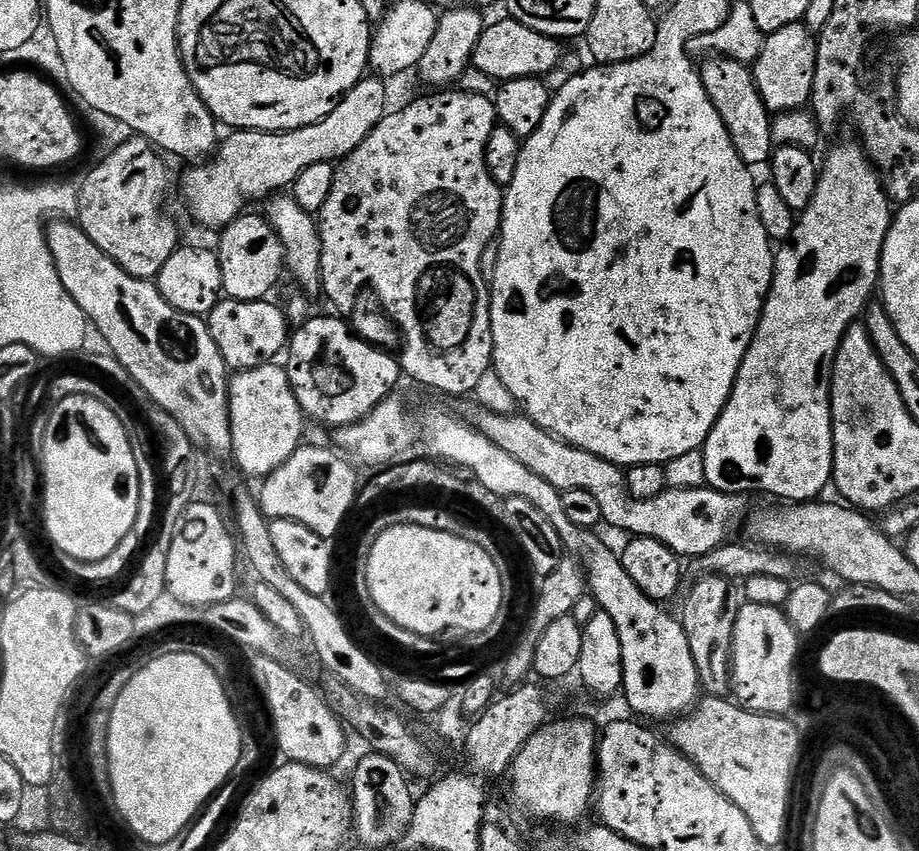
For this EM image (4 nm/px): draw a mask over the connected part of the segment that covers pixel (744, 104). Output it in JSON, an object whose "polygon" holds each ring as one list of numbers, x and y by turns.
{"polygon":[[727,56,708,58,703,63,699,65,702,86,706,86,706,94,710,94,714,110,722,114,722,122,726,122,726,130,730,130,730,142,734,142,734,150,738,150,742,162,746,165,767,165,774,151,774,120,762,102,762,94,758,94,751,67,737,60,729,60]]}

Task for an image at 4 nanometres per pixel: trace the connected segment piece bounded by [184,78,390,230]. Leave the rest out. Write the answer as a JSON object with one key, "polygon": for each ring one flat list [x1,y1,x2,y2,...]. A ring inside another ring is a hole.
{"polygon":[[365,78,359,80,353,88,348,91,336,104,335,110,326,118,314,122,305,128,290,130,289,132,245,132,243,130,233,131,232,136,228,136,219,141,218,147,214,153,214,158,207,162,197,163,184,176,184,200,188,203,188,208,192,211,192,216,200,224,205,224,208,228,223,230,227,224,236,219,245,211,244,208,251,200,263,201,273,194,283,193,291,189,292,183,306,170,306,166,314,166,318,162,332,164,339,162,344,157,349,156,382,122,382,118,389,111,388,88,383,79]]}

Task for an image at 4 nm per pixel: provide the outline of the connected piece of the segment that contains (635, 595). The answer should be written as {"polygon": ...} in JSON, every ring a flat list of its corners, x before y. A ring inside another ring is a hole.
{"polygon":[[444,412,426,413,424,424,422,420,422,440,428,443,429,450,433,452,429,453,437,461,469,468,472,471,469,473,486,486,493,497,517,496,530,502,530,506,538,506,538,510,546,514,550,526,558,530,558,538,562,538,565,549,584,565,588,592,595,598,597,609,608,614,618,630,624,671,622,695,637,712,637,717,653,716,656,720,671,721,683,717,701,699,698,667,681,621,675,615,672,617,661,601,650,599,638,587,638,582,626,574,626,566,619,555,615,551,612,553,611,546,603,544,593,529,574,526,574,522,570,522,562,506,562,494,557,488,550,486,546,478,538,478,538,474,528,470,522,462,518,462,518,458,506,454,506,450,484,436,479,427,472,425,471,428,456,416,447,416]]}

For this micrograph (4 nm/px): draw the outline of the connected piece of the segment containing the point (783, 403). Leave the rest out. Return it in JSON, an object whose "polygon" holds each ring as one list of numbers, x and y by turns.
{"polygon":[[853,142,853,144,836,144,832,149,828,152,828,157,825,160,822,160,822,167,820,170,820,177,818,178,818,186,814,190,814,198,810,198,810,206,806,206,806,210,804,212,799,213,796,217,796,225,794,226,794,230,790,234,790,238,786,241,783,241,775,249,774,252,774,263,772,265,772,285,770,286,770,290,768,291,768,297,766,298,766,302,764,303,764,309,762,310,762,314,760,315,760,321,758,322,758,326,756,327,756,333,754,334,754,338,750,342,750,346,746,350,746,358,742,358,742,366,738,370,738,378,734,382,734,386,732,387,732,393,730,394,730,398,726,402,726,406,722,410,722,414,718,418,718,422,714,426,714,430,711,434,708,435,707,442,704,443,704,447,702,449,704,453,704,478,707,484,707,487,713,488,714,490,718,490,719,492,734,492,737,494,753,494,752,492,765,492,768,496,777,496,777,501,780,502,812,502,817,499,816,496,820,491,823,490,824,487,831,485,833,483,832,478,832,467,834,466,834,434,832,433,832,367,834,366,834,362,836,361,836,355,838,354,838,346,842,342,842,338,846,334,846,330,850,325,857,323,863,317,867,307,869,304,873,303,874,297,878,292,878,285,880,282,880,259,882,258,882,246,886,242,886,234,890,230,890,226,892,225,892,217,894,215,894,204,893,201,888,198,888,191,884,189,884,183,880,181,880,174,876,171,875,164,872,163,868,158,867,152,864,151,863,147,859,143]]}

